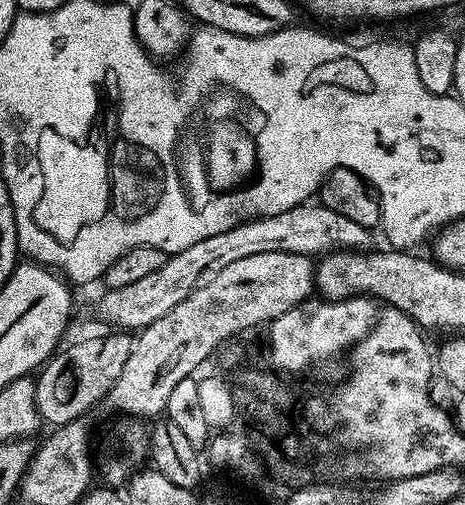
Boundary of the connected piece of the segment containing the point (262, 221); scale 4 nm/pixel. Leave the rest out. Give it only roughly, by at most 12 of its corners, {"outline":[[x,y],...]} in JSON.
{"outline":[[322,202],[256,216],[104,291],[99,316],[142,330],[207,277],[274,252],[367,250],[372,229]]}

